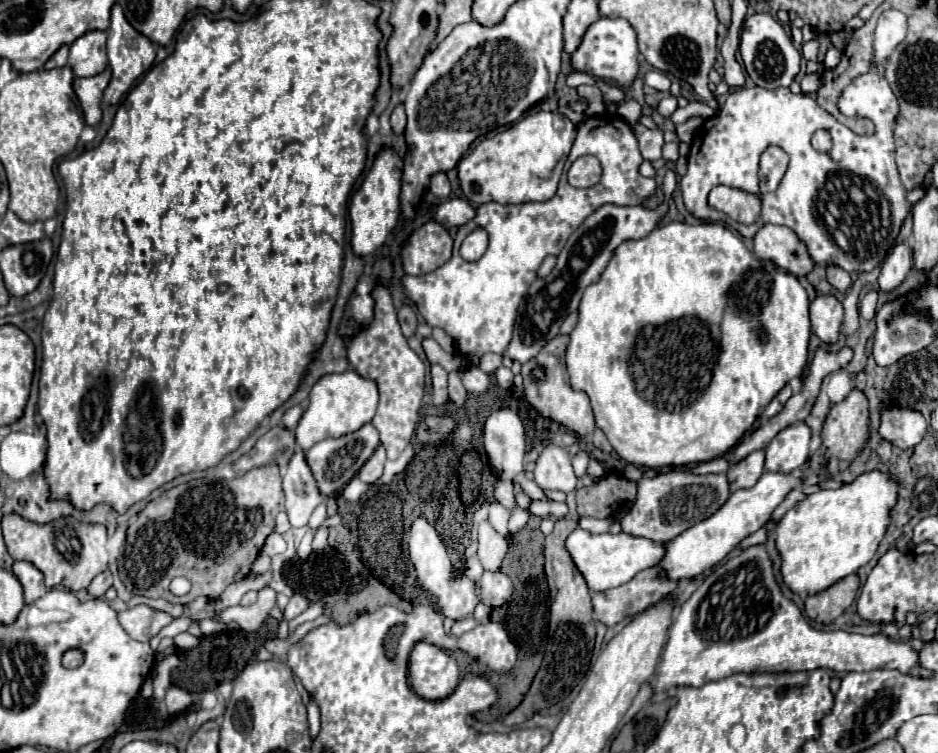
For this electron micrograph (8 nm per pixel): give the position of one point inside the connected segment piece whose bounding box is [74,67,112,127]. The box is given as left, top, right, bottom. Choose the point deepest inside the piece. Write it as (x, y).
(89, 91)

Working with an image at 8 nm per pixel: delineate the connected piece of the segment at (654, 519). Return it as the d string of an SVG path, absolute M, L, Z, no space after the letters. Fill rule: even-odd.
M626 465L624 475L638 483L638 499L628 515L620 519L622 531L634 537L644 537L656 543L668 543L672 537L680 535L682 531L690 529L692 525L704 521L706 517L714 515L724 501L728 499L728 481L726 475L690 475L684 471L668 471L658 473L654 477L644 477L644 473L634 467Z

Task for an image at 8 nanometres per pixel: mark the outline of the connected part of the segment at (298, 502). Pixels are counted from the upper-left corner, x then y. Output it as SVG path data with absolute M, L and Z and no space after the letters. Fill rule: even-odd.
M296 451L288 463L284 473L284 495L286 511L292 515L292 525L306 525L306 517L312 513L312 501L322 501L302 451Z

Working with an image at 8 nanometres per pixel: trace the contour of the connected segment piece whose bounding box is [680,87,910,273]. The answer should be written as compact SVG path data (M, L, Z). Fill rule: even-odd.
M760 87L736 89L734 93L728 95L722 109L700 125L690 145L688 173L680 181L686 209L696 219L720 223L720 213L708 207L706 203L710 189L716 185L730 185L750 193L758 193L758 159L770 145L784 149L790 157L790 163L778 189L774 193L762 195L764 207L760 219L754 225L740 225L728 217L724 217L722 221L726 221L728 227L736 229L742 237L748 239L752 239L758 233L760 225L766 223L790 227L800 237L800 241L806 243L808 253L816 265L824 265L824 267L840 265L848 273L872 271L874 267L878 267L890 253L892 245L896 243L900 227L910 213L910 203L906 201L906 189L900 183L894 163L894 133L892 131L888 133L886 129L876 129L872 137L858 137L848 127L838 123L830 113L826 113L812 97L804 93L794 95L786 87L774 91L766 91ZM816 129L828 129L832 135L834 145L828 155L818 153L810 145L810 137Z

